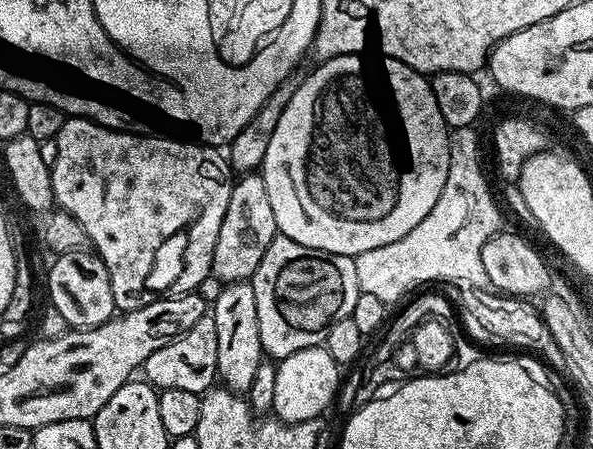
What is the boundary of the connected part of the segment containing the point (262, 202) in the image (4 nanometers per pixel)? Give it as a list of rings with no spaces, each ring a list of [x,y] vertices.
[[[259,173],[242,174],[234,182],[227,212],[215,243],[215,251],[212,253],[212,278],[219,279],[223,285],[249,281],[262,262],[271,239],[277,234],[275,213],[267,196],[265,180]]]

